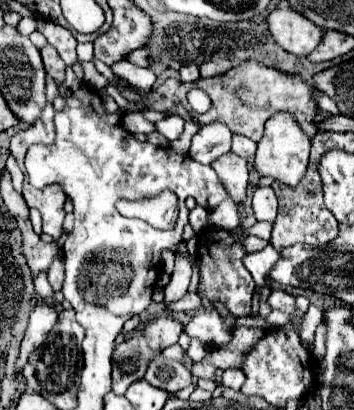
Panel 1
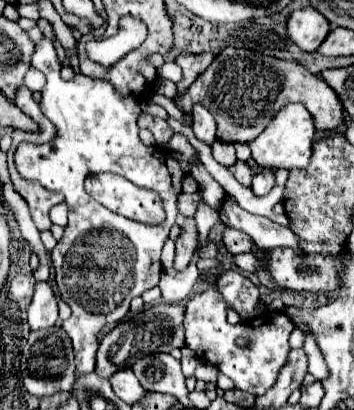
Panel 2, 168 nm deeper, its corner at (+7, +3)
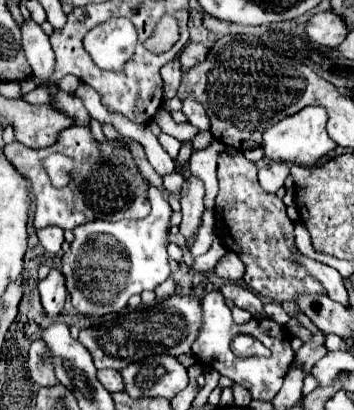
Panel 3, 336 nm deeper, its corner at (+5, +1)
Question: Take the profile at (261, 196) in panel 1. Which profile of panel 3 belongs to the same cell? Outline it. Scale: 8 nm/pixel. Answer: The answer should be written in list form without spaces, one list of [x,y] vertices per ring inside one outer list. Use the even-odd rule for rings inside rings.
[[[270,163],[258,171],[258,181],[264,191],[276,193],[280,187],[284,187],[284,179],[288,175],[290,175],[290,167],[286,163]]]

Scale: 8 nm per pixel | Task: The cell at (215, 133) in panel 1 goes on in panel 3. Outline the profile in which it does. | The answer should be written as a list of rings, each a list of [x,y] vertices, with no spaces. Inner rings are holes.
[[[184,99],[184,101],[182,101],[182,111],[184,111],[184,115],[188,117],[188,121],[190,121],[194,127],[198,127],[200,131],[204,131],[204,129],[210,127],[210,119],[208,119],[204,107],[202,107],[196,99]]]

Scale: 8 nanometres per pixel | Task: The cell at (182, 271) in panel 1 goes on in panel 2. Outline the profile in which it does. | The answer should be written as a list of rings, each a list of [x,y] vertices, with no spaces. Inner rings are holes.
[[[188,219],[182,227],[180,237],[176,239],[176,257],[174,257],[174,269],[184,271],[192,259],[194,247],[196,247],[196,223],[194,219]]]

